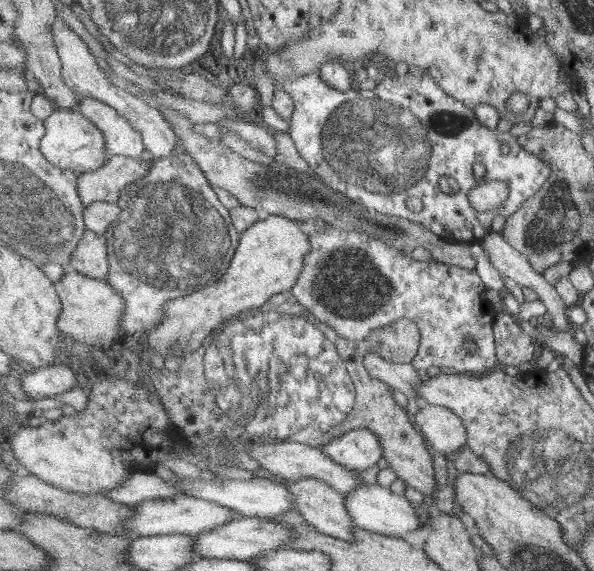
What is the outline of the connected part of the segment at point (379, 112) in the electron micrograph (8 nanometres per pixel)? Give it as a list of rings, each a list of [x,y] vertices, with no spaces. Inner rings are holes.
[[[320,70],[307,75],[297,75],[295,79],[285,79],[280,89],[287,90],[294,97],[295,109],[289,122],[289,134],[294,139],[296,149],[329,188],[343,193],[343,197],[348,197],[372,211],[391,214],[413,223],[422,223],[427,230],[449,242],[478,242],[482,241],[485,235],[492,233],[491,227],[496,221],[493,221],[494,213],[482,212],[471,204],[471,189],[479,187],[485,181],[505,181],[512,195],[505,201],[502,213],[510,216],[525,206],[551,176],[549,164],[543,162],[543,158],[525,151],[517,143],[517,136],[512,135],[509,130],[498,131],[483,125],[475,116],[474,109],[447,93],[435,81],[435,77],[426,72],[418,75],[407,72],[403,76],[391,76],[391,81],[383,81],[379,89],[361,91],[358,88],[339,91],[323,81]],[[505,143],[512,149],[509,154],[502,152],[501,147]],[[475,163],[481,163],[486,167],[483,177],[475,177]],[[445,174],[459,182],[457,193],[449,195],[441,189],[440,179]],[[411,195],[423,200],[423,208],[417,213],[406,207],[407,197]]]

